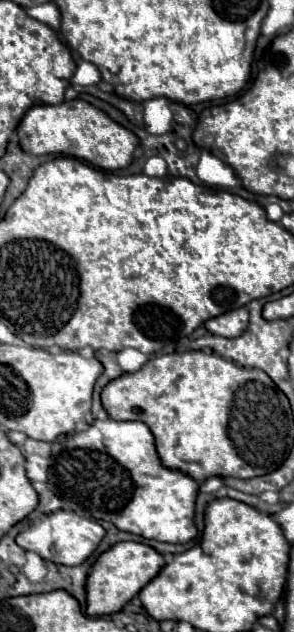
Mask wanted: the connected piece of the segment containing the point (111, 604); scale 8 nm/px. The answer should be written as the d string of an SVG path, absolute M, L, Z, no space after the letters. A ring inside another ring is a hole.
M127 541L105 551L87 577L87 615L113 615L121 611L161 569L165 561L153 547Z

